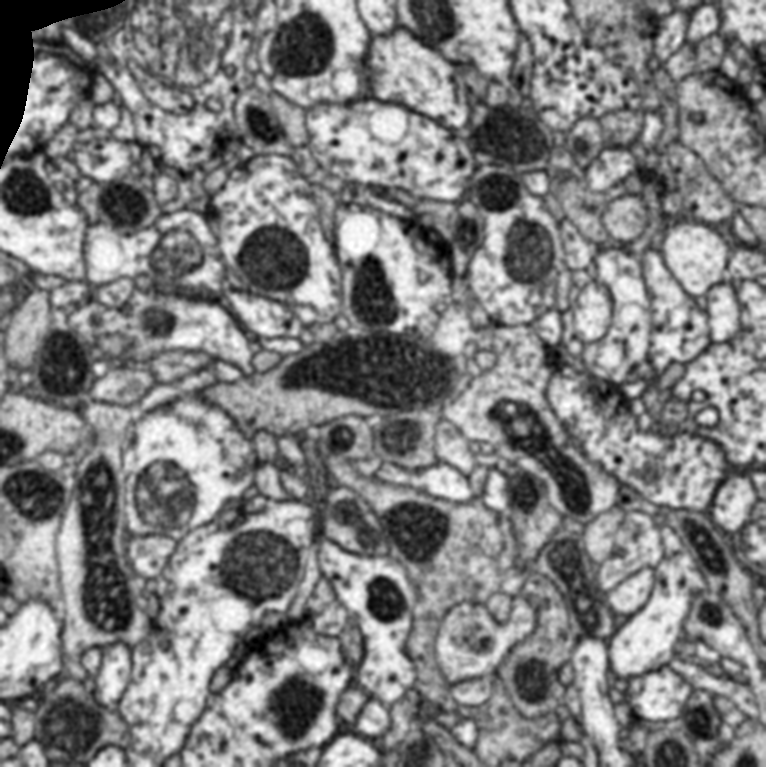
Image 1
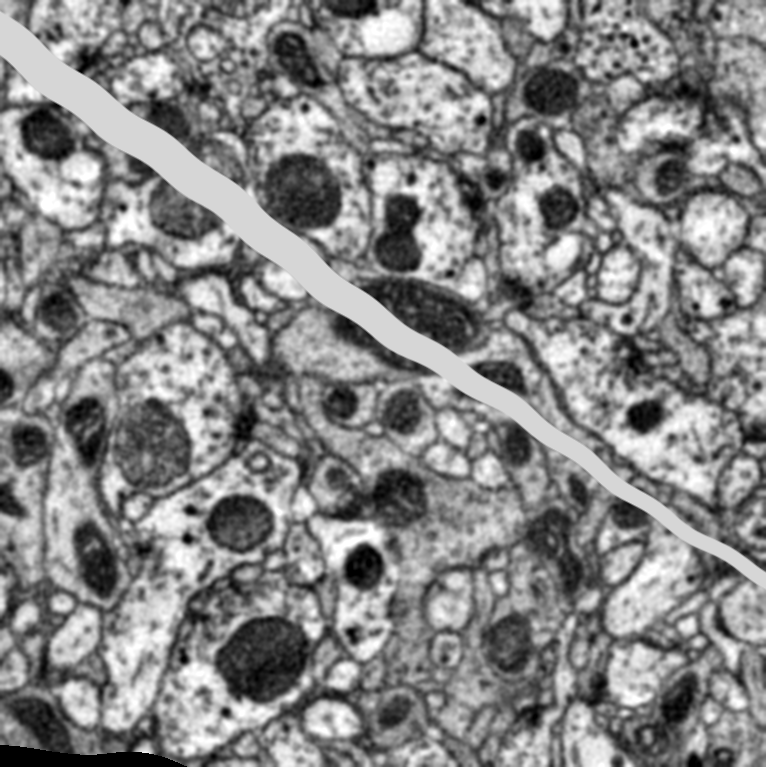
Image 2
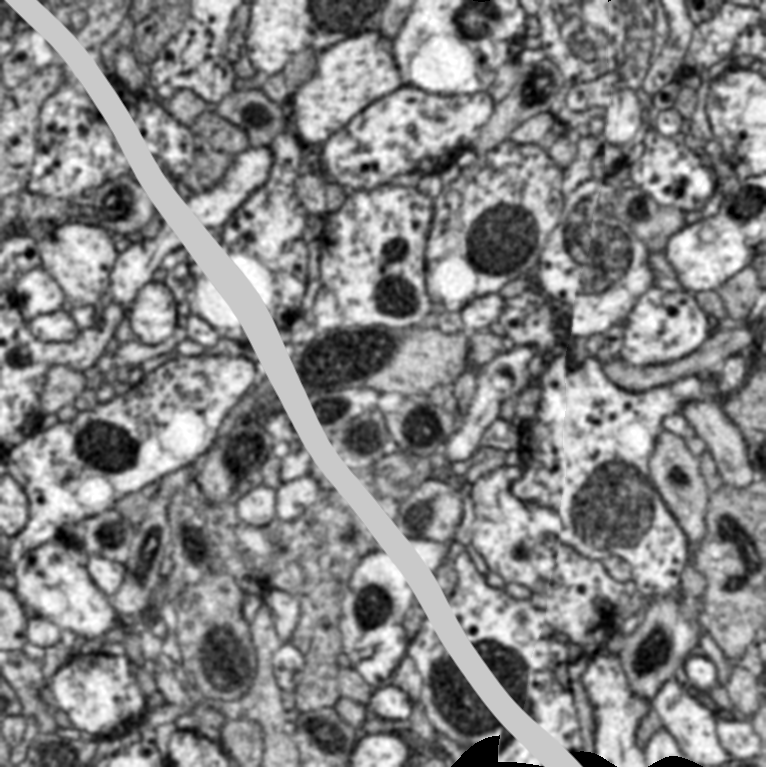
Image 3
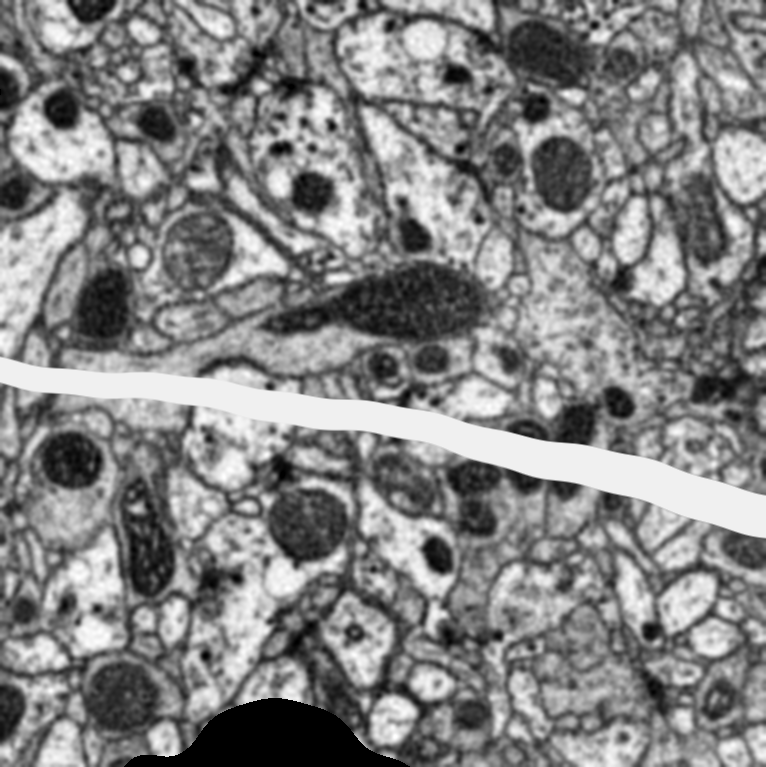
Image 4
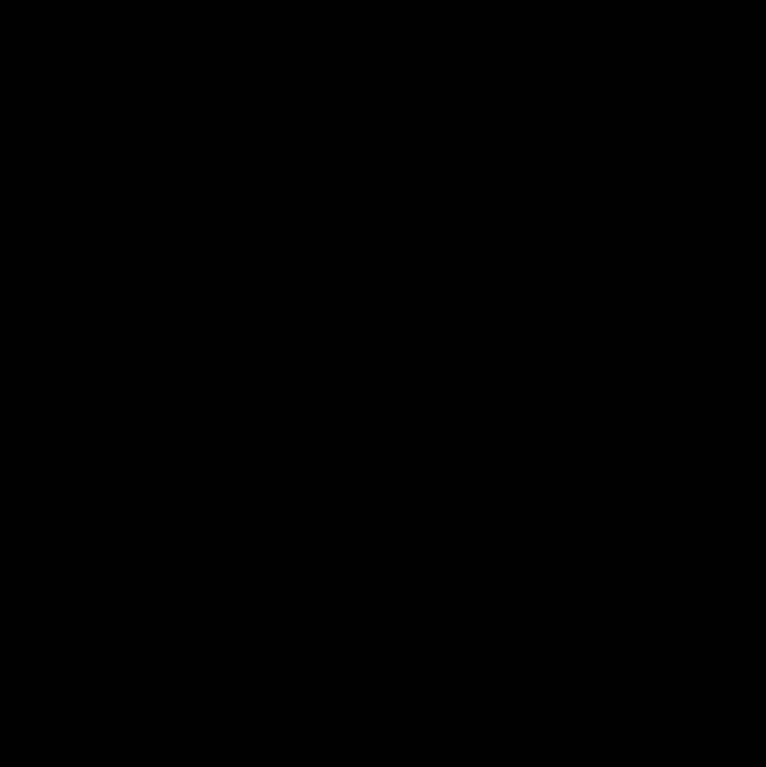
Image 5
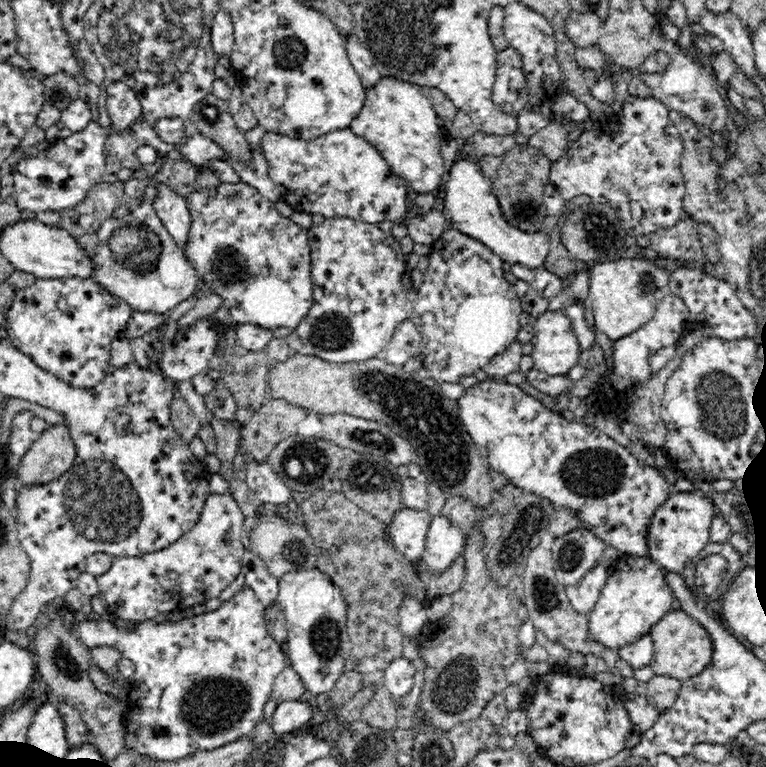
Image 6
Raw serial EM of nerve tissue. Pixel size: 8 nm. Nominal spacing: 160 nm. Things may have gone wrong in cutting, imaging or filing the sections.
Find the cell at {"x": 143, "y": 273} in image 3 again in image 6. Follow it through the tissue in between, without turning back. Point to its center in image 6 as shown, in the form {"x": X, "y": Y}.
{"x": 472, "y": 208}

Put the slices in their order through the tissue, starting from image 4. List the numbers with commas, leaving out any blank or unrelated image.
4, 1, 2, 3, 6

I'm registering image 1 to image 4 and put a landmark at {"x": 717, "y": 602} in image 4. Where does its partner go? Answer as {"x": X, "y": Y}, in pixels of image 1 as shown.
{"x": 666, "y": 660}

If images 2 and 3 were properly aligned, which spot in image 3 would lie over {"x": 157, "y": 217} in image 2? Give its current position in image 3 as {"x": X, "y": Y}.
{"x": 624, "y": 274}

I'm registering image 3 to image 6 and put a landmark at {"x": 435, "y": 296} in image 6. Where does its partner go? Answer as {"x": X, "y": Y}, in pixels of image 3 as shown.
{"x": 296, "y": 259}

